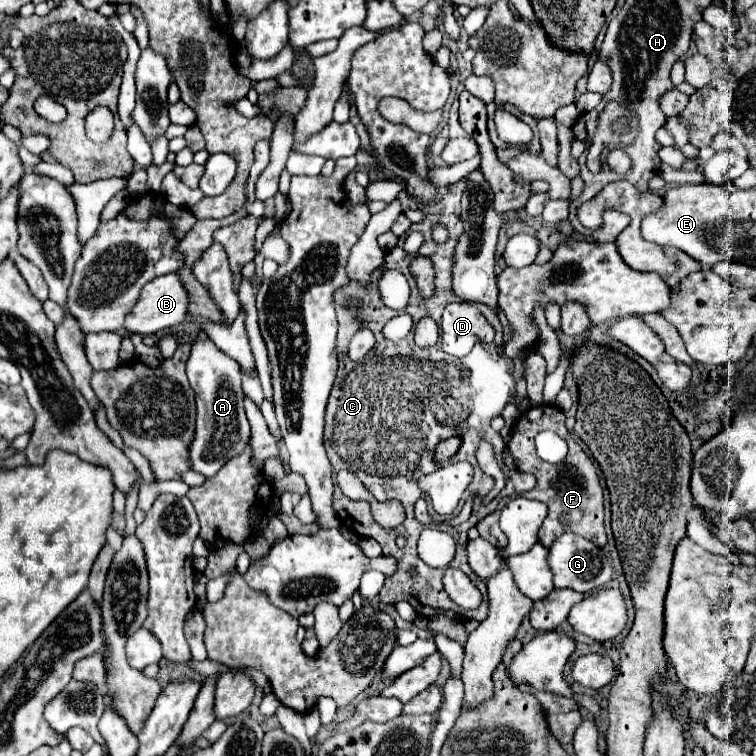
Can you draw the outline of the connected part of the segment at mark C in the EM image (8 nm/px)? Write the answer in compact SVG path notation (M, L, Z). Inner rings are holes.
M374 271L372 279L368 285L358 283L351 280L346 287L336 290L334 293L334 304L336 307L336 318L338 321L338 332L336 336L336 350L338 352L338 375L336 375L336 381L334 381L334 389L330 393L330 399L328 399L328 409L326 409L326 429L324 429L324 445L326 445L326 453L328 453L328 459L332 463L332 469L334 473L338 473L340 469L348 469L348 471L354 471L354 475L370 489L370 493L376 497L376 499L398 499L404 509L406 509L406 521L402 525L398 525L396 529L390 529L386 531L384 527L380 527L372 515L368 515L368 505L364 503L364 513L362 511L354 511L354 513L360 513L364 517L350 517L350 499L340 491L340 487L334 489L334 511L338 513L338 521L348 527L348 529L354 529L358 535L370 535L374 537L380 545L382 545L382 551L388 553L388 555L394 555L398 565L396 565L396 573L386 577L386 583L380 591L380 601L382 603L398 603L398 601L408 601L418 613L422 613L424 607L432 607L434 611L444 611L446 615L458 619L458 621L468 621L468 619L476 619L476 621L484 621L486 619L486 613L488 613L488 599L484 597L482 605L474 611L466 611L462 609L460 605L456 605L444 591L444 585L442 585L442 571L444 569L434 569L426 563L422 563L422 559L418 557L416 553L416 541L420 537L420 531L422 531L422 525L418 523L418 519L414 517L414 503L422 497L418 485L416 485L416 479L420 475L426 475L426 473L432 473L432 465L436 465L434 461L434 445L438 445L440 441L448 439L450 433L454 435L460 435L462 437L462 445L460 445L460 451L452 457L452 461L470 461L474 467L476 467L476 449L480 445L480 441L488 441L490 445L500 445L500 449L504 447L504 441L500 437L498 431L492 429L492 419L496 415L500 415L506 407L506 403L512 399L514 395L514 381L512 381L512 359L506 357L506 353L502 351L504 349L504 341L502 341L502 327L494 329L496 331L496 337L492 343L482 343L482 345L476 345L466 357L458 359L458 357L452 357L452 355L446 355L442 351L442 343L436 343L434 347L430 347L428 351L422 351L414 345L414 333L410 333L406 339L398 341L398 343L392 343L388 339L382 337L380 329L382 325L398 315L396 311L388 309L382 299L379 297L379 291L377 281L381 277L381 271ZM347 297L356 297L360 300L359 307L362 313L362 319L356 321L352 310L345 303ZM358 329L370 329L376 337L376 345L374 349L378 351L372 351L368 355L368 361L360 361L360 363L354 363L350 359L346 359L345 354L348 349L348 343L352 339ZM436 417L446 417L446 425L438 423ZM396 537L404 537L406 539L406 547L398 549L396 547Z

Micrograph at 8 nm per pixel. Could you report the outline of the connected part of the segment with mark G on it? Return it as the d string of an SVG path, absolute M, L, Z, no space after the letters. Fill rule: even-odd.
M564 533L554 541L554 545L550 547L548 565L554 575L554 587L558 587L558 589L568 587L578 593L590 593L594 589L602 589L612 577L610 561L602 553L602 549L596 547L592 541L588 541L580 535L574 535L574 533Z

